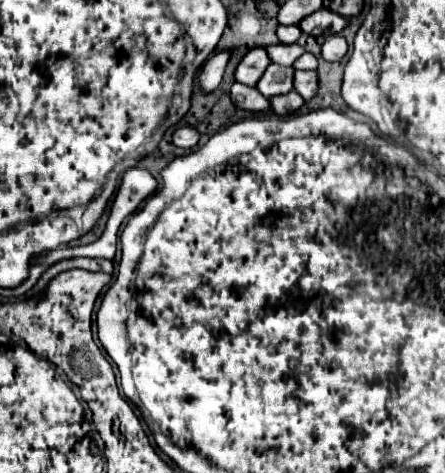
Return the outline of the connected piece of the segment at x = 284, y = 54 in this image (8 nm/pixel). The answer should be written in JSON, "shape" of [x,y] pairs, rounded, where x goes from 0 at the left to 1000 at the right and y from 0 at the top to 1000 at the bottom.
{"shape":[[[656,91],[656,95],[602,95],[598,99],[598,112],[607,121],[607,129],[620,129],[629,137],[647,137],[656,142],[656,133],[683,112],[683,104],[670,95],[670,91]]]}

